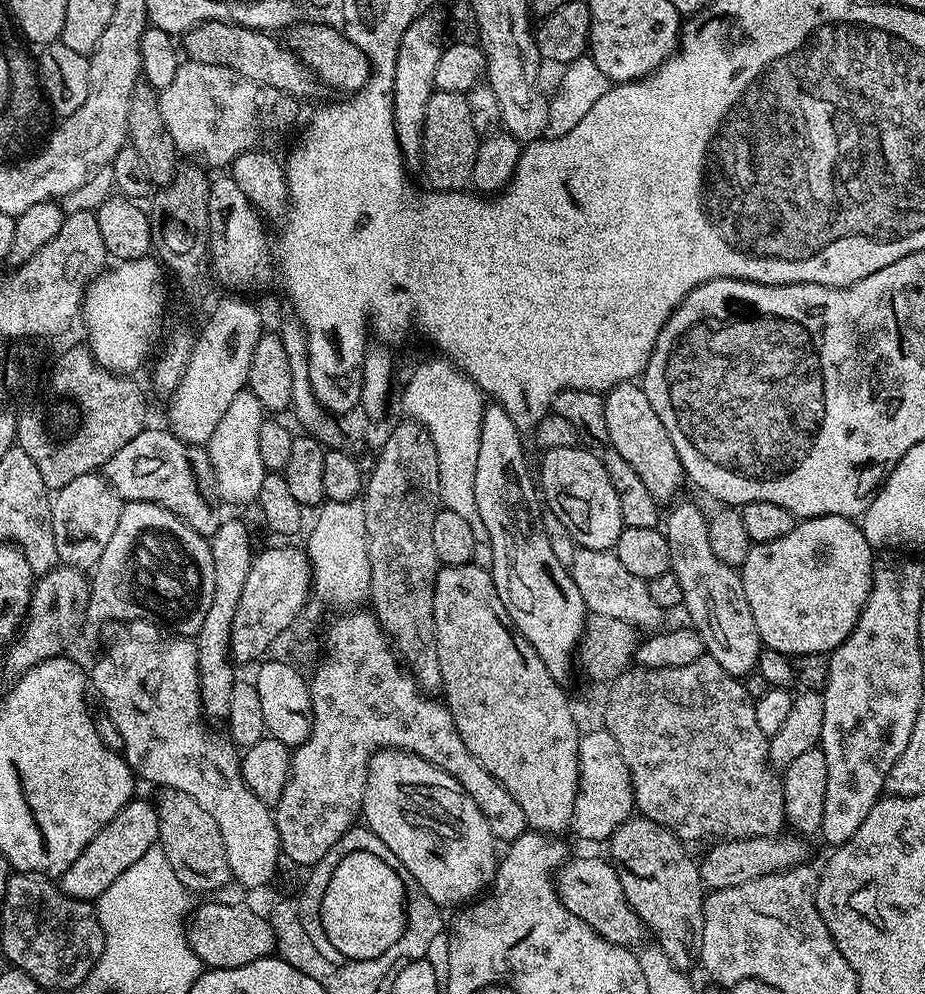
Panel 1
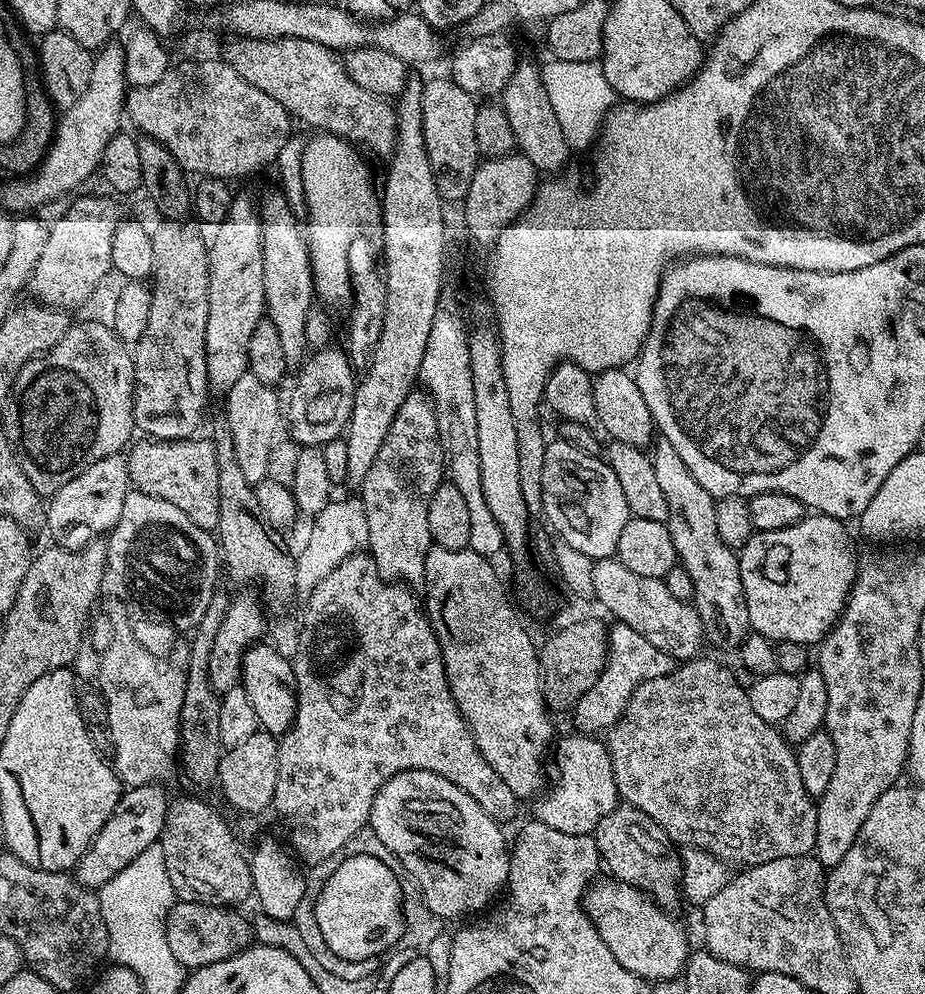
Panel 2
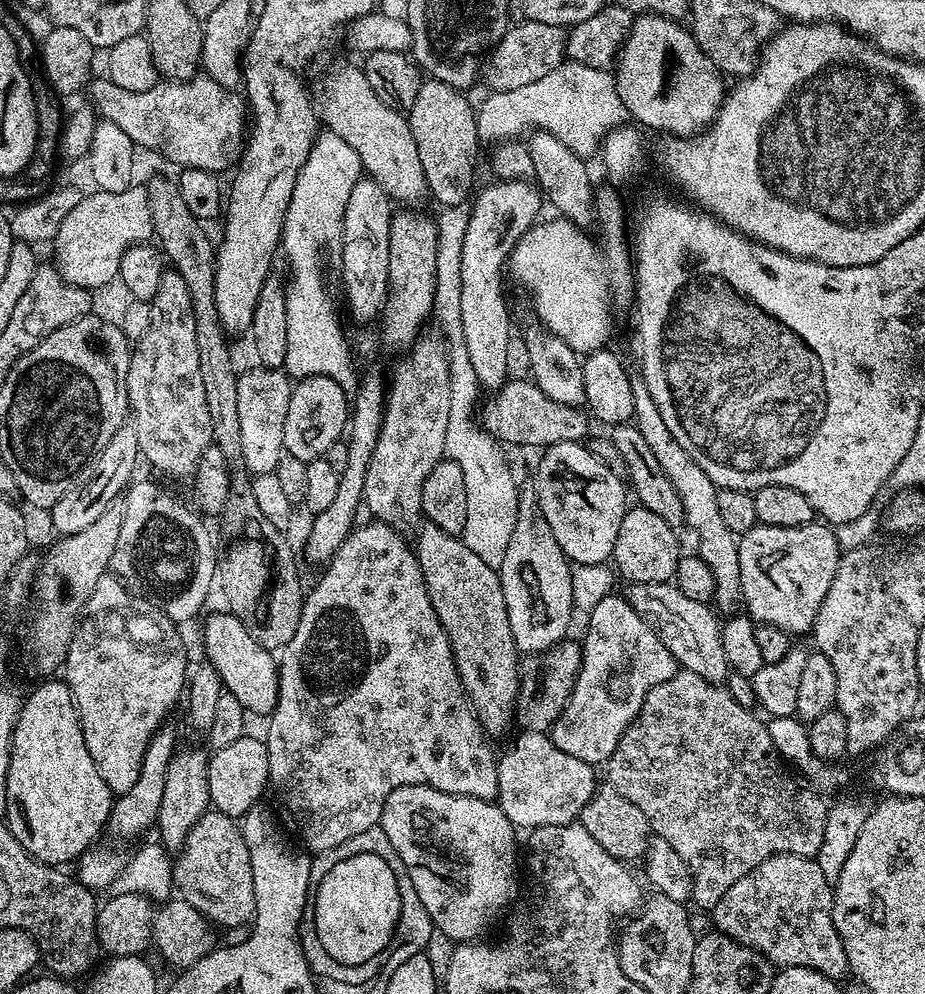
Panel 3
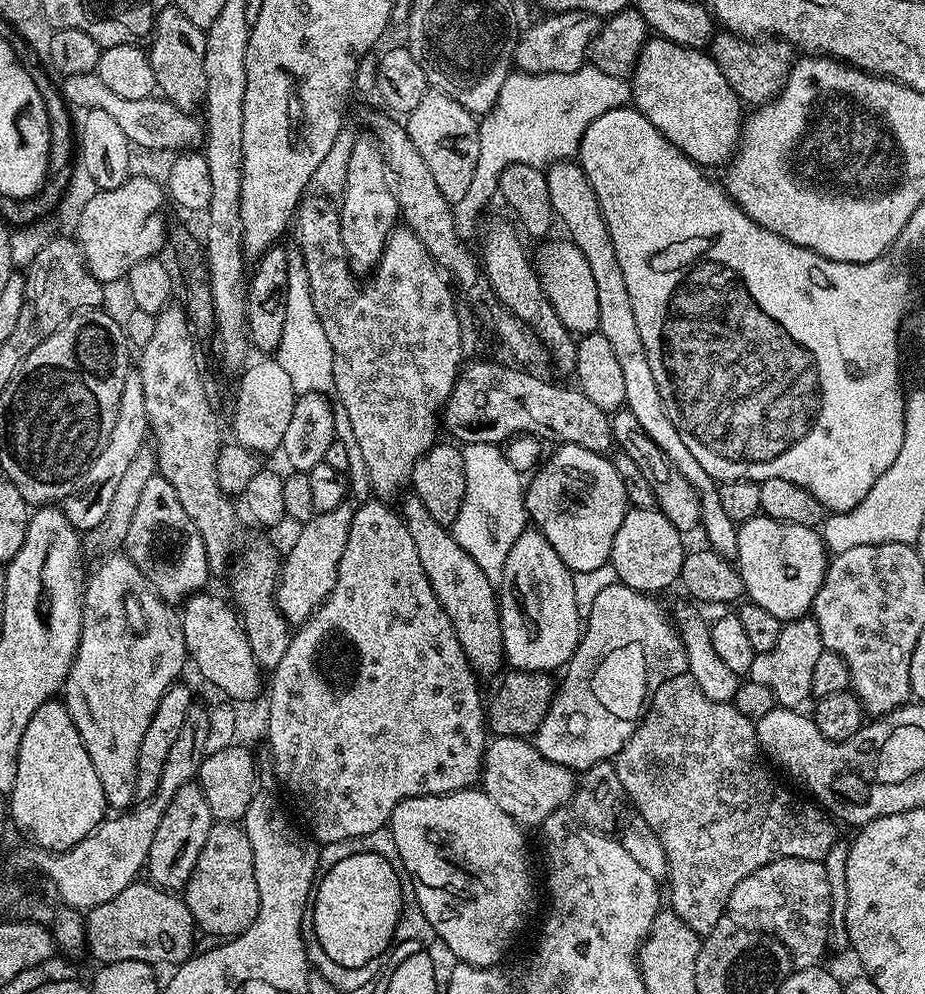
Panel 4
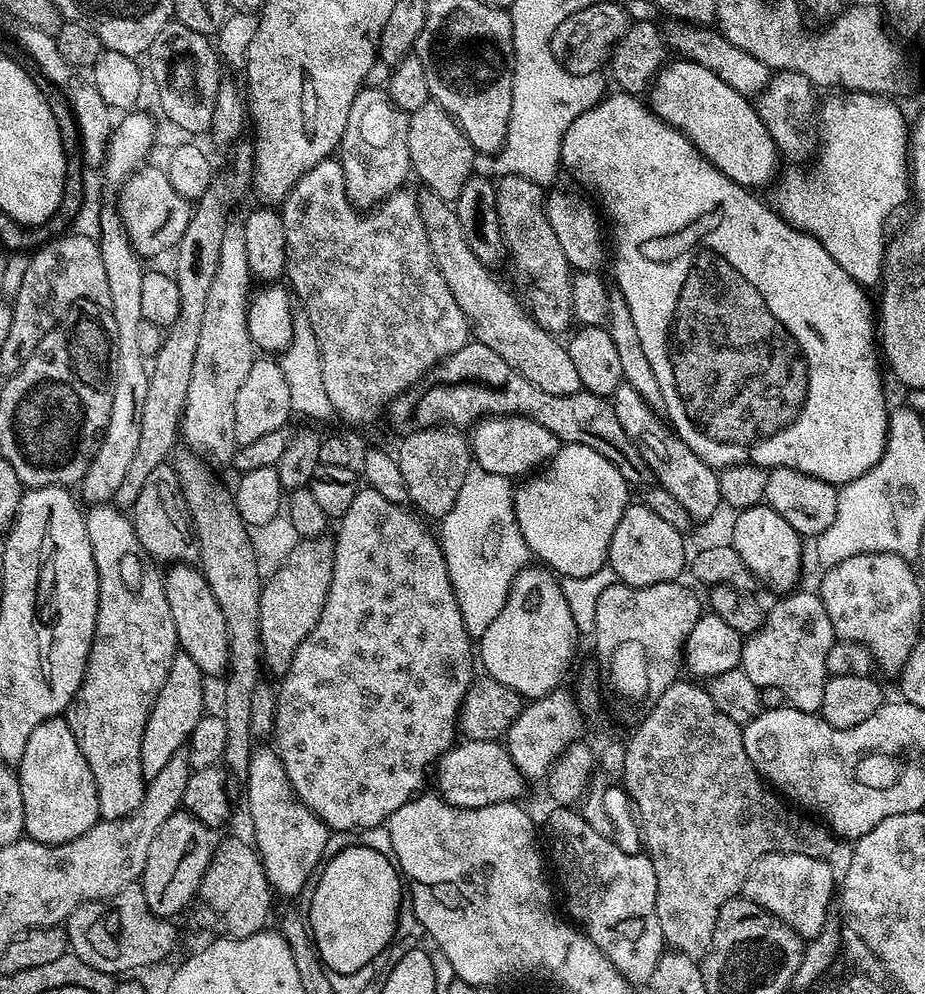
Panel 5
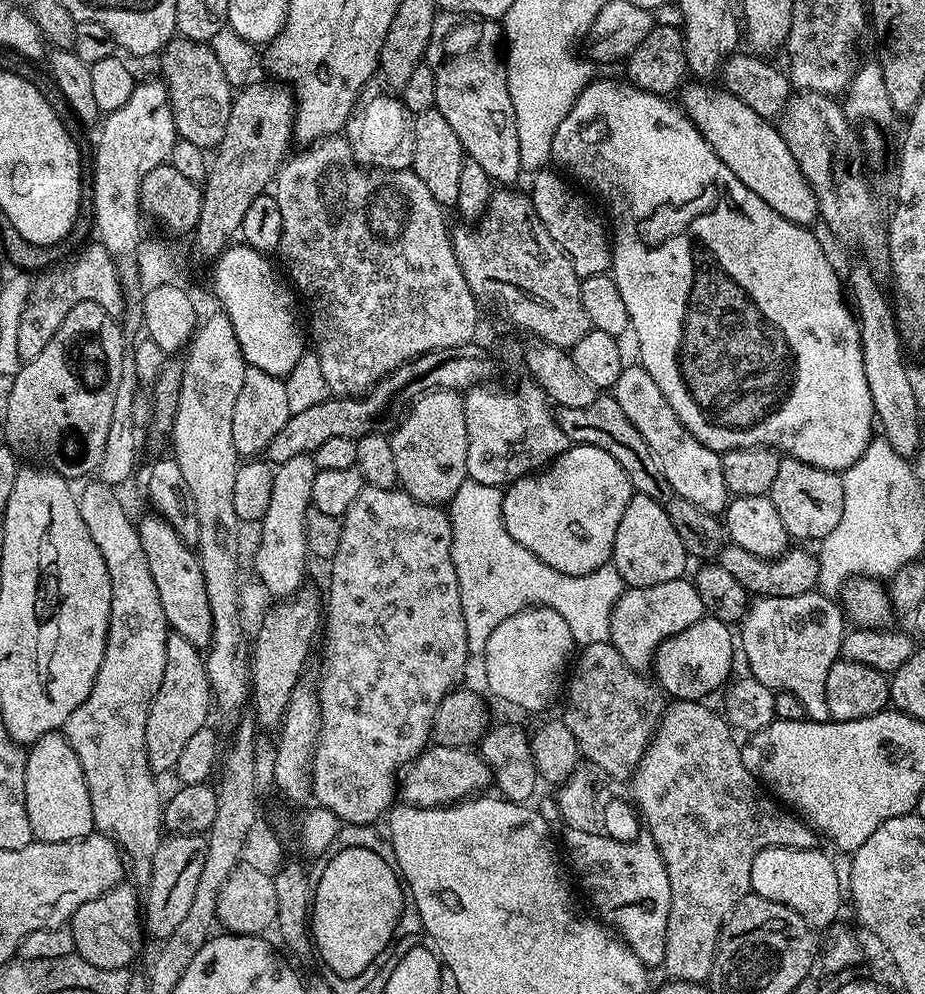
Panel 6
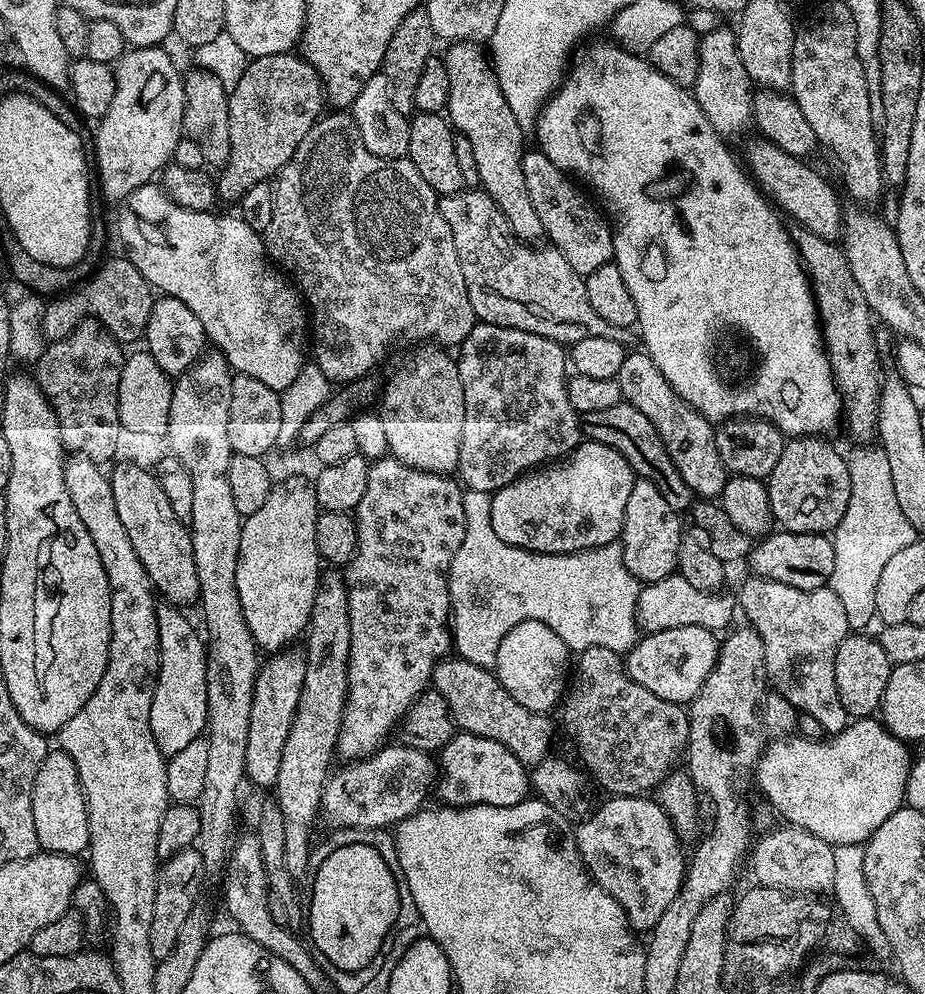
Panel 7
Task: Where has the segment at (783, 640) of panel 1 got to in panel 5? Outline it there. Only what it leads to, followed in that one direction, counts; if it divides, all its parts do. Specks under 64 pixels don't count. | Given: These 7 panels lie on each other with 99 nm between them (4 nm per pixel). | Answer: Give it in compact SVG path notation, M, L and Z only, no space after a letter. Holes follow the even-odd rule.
M759 504L753 508L742 508L735 513L736 521L732 524L730 543L734 550L746 562L746 566L756 575L757 581L764 584L776 594L788 594L797 587L800 580L800 563L804 560L802 537L786 522L786 518L778 518L774 510L767 504Z

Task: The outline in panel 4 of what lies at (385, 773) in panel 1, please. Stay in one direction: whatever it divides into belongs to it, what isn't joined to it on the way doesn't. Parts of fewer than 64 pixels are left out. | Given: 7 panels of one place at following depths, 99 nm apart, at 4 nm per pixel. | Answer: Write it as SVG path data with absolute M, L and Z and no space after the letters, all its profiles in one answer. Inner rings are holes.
M475 787L466 788L463 792L447 792L445 796L415 796L409 800L403 800L392 812L390 829L395 845L398 846L403 871L411 873L417 902L422 908L422 913L429 919L437 937L454 950L460 962L472 964L476 968L491 968L497 965L501 961L500 955L511 946L512 935L519 930L520 923L524 920L524 911L532 900L532 876L528 873L528 852L524 849L525 829L516 823L514 817L506 814L506 810L502 810L500 804L494 803L483 790L477 790Z

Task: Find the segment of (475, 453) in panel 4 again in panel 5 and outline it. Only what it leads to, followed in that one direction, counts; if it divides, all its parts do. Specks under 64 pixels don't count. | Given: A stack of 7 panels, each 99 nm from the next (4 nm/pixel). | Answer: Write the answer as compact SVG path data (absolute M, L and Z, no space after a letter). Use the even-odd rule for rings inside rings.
M473 466L468 469L466 482L462 482L462 490L458 490L458 499L455 500L454 506L450 506L450 510L439 521L438 539L446 558L452 592L462 610L462 622L466 626L468 635L473 638L486 634L490 622L498 618L502 606L506 606L506 598L510 594L510 586L514 578L530 560L528 547L522 538L522 530L518 530L513 495L514 484L509 477L490 474Z

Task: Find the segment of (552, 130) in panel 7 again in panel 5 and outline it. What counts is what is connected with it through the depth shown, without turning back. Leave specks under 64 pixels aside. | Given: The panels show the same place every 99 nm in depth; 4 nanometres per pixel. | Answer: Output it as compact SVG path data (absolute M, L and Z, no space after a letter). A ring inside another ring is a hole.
M632 94L615 95L605 95L600 103L574 118L564 135L560 163L567 171L568 168L572 171L573 178L582 187L589 188L600 199L599 207L602 212L604 207L603 215L606 220L608 215L612 223L610 240L616 243L615 287L626 298L626 306L630 306L642 350L646 350L650 370L654 370L654 378L658 378L658 386L662 386L667 423L702 462L717 470L732 464L753 463L769 470L793 468L837 486L857 480L880 461L888 440L889 409L884 408L884 384L876 365L878 344L874 339L874 308L868 305L868 296L864 293L867 291L830 258L813 236L787 224L779 212L756 197L759 195L726 178L726 174L715 168L680 131L659 120L651 107L640 101L643 99Z

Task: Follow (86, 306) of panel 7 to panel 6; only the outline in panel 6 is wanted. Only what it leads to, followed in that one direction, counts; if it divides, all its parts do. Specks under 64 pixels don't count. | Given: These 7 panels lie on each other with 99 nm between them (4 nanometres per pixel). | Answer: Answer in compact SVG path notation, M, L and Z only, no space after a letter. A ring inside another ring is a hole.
M99 242L85 243L82 248L81 252L74 253L69 260L64 260L61 264L49 263L35 273L32 289L18 323L18 354L21 361L27 362L42 354L46 342L54 338L58 326L66 322L66 314L70 314L70 310L78 306L78 302L98 302L102 310L114 317L123 313L126 307L124 291L112 255Z

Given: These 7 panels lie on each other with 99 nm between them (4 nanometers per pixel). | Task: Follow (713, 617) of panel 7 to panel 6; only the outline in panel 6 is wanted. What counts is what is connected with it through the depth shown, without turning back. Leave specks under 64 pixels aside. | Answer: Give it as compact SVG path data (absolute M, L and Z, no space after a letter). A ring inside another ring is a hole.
M691 579L662 582L662 586L628 588L621 592L618 602L612 607L608 640L633 670L644 674L648 667L653 667L654 657L665 640L686 630L686 626L694 626L694 622L705 615L702 598Z

